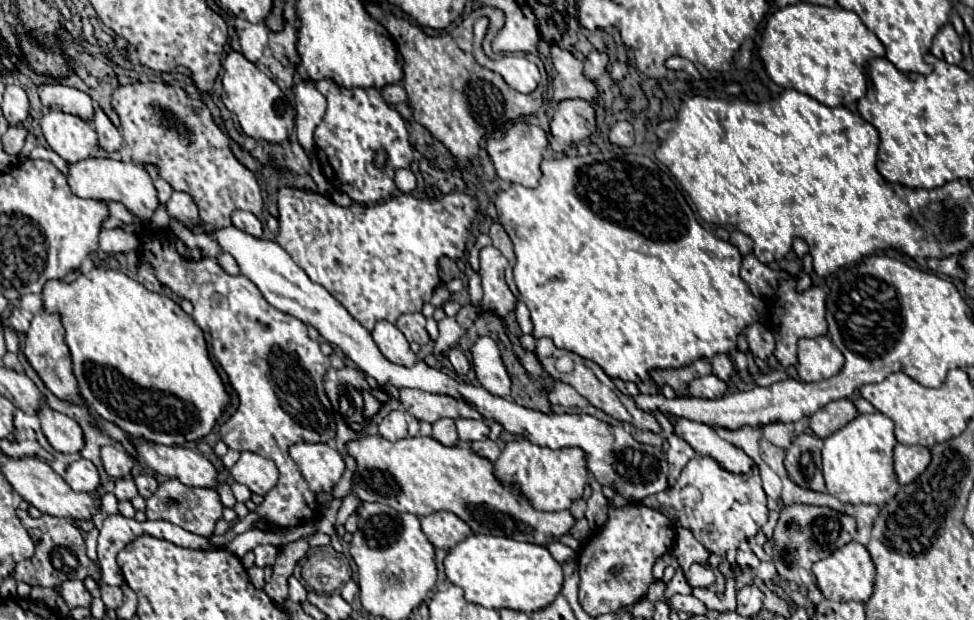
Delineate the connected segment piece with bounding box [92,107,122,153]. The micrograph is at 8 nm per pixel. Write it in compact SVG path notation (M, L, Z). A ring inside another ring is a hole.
M96 107L94 111L94 129L98 133L98 143L104 151L114 153L122 149L122 137L118 133L118 129L112 125L112 121L104 115L104 111L100 107Z

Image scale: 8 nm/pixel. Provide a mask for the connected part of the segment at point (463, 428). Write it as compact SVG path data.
M458 419L456 421L460 441L482 441L488 437L488 423L474 419Z

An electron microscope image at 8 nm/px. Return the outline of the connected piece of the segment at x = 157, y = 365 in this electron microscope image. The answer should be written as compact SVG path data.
M104 267L78 275L72 283L48 281L42 297L46 311L58 311L62 315L65 343L72 355L72 369L80 395L96 415L112 421L130 437L142 437L170 447L200 441L214 429L216 421L230 405L230 395L208 357L204 331L196 327L196 321L186 315L178 303L166 295L148 291L122 271Z

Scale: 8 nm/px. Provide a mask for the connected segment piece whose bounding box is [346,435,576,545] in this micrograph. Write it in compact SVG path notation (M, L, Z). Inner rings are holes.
M374 435L350 441L346 451L358 463L352 479L352 491L362 501L386 503L400 513L406 511L424 517L436 511L452 511L476 533L504 535L536 545L548 545L550 541L568 535L576 523L570 511L546 513L534 509L518 485L502 483L494 475L494 465L466 447L446 447L432 437L420 435L404 437L394 443Z

